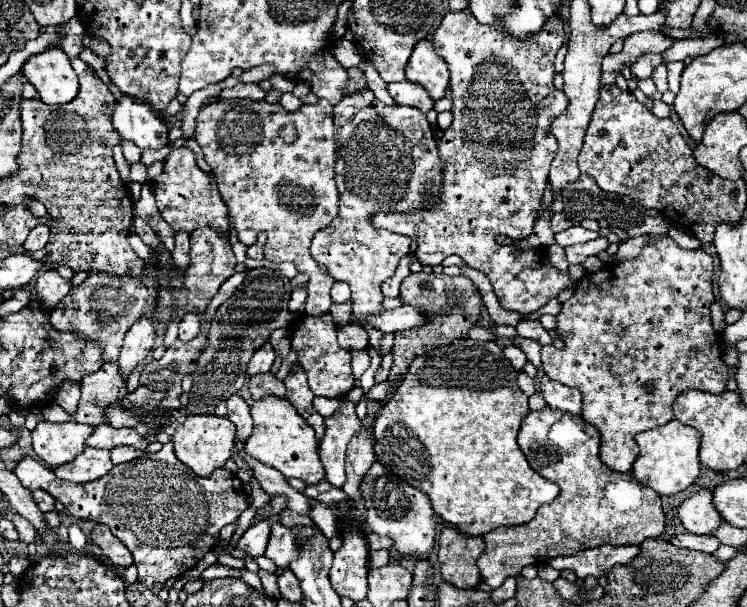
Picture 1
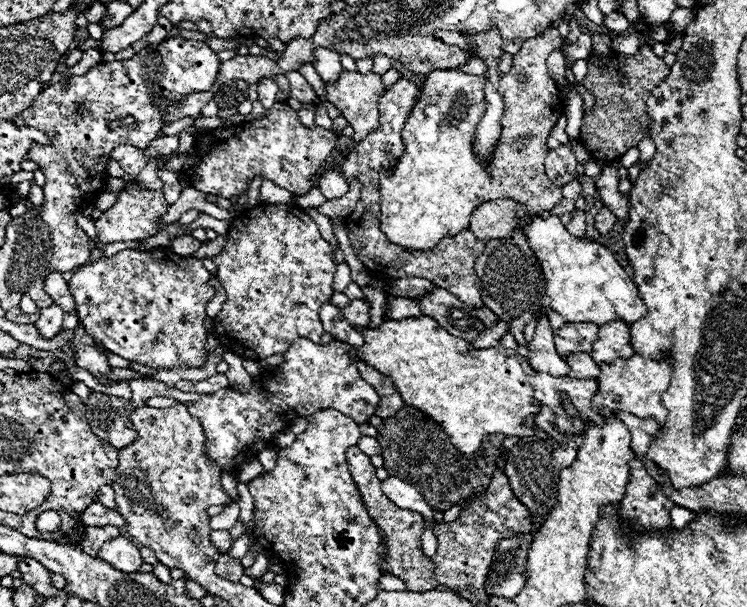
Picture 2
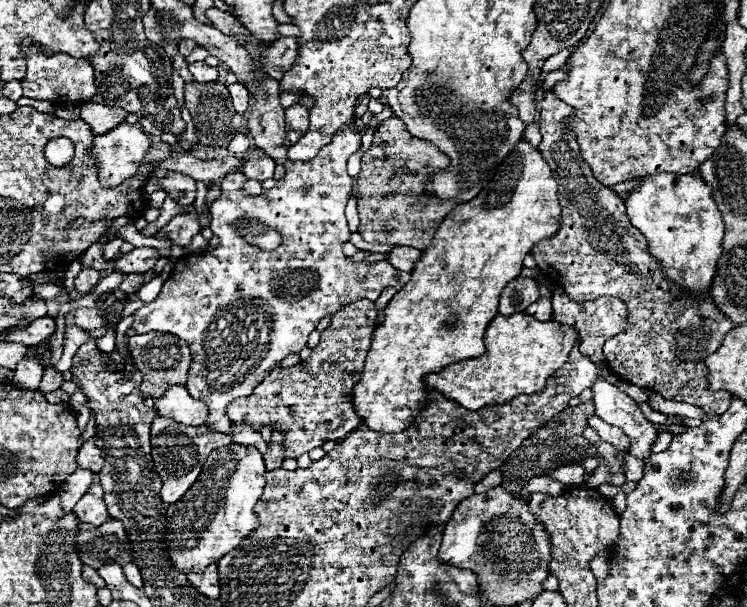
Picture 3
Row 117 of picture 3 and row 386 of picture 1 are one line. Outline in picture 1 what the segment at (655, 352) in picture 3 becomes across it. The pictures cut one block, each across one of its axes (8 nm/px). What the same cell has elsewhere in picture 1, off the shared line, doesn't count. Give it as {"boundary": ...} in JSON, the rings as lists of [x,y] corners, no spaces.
{"boundary":[[[544,376],[540,380],[540,390],[544,394],[544,400],[550,408],[556,410],[564,410],[570,414],[580,414],[582,410],[582,396],[576,388],[558,384],[556,380],[550,380],[548,376]]]}

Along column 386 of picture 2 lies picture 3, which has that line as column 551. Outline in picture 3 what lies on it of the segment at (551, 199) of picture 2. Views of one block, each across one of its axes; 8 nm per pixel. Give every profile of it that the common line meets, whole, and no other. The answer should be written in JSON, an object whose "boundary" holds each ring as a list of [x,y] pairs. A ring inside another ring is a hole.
{"boundary":[[[520,138],[484,190],[474,200],[458,204],[444,218],[434,234],[434,240],[430,242],[430,248],[426,248],[416,262],[410,284],[406,284],[406,288],[402,288],[402,292],[388,302],[384,322],[378,324],[372,334],[372,348],[368,350],[362,378],[352,390],[352,404],[368,428],[374,428],[376,432],[402,432],[402,428],[408,428],[428,402],[430,388],[426,386],[424,376],[440,372],[446,364],[482,356],[484,332],[490,320],[498,314],[498,298],[502,290],[508,282],[520,276],[522,260],[532,246],[538,244],[538,240],[546,240],[546,236],[554,236],[558,230],[560,204],[556,190],[558,186],[552,170],[538,148],[526,138]],[[452,314],[458,322],[452,330],[448,330],[444,328],[444,320]]]}

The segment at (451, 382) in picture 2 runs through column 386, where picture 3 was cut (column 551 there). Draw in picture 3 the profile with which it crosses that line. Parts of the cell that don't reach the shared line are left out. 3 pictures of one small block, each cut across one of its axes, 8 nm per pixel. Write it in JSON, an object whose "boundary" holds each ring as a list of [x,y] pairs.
{"boundary":[[[498,314],[484,334],[486,352],[482,356],[450,364],[442,372],[430,374],[424,380],[432,390],[456,400],[466,410],[506,404],[520,394],[542,392],[546,380],[568,360],[576,340],[578,330],[574,326],[564,326],[552,320],[540,322],[528,314],[514,314],[510,318]]]}

